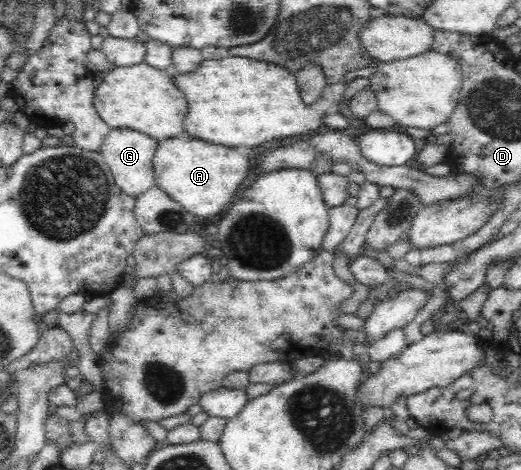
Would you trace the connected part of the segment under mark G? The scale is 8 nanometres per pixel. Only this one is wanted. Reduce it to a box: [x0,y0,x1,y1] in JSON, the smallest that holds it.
[100,128,157,197]

